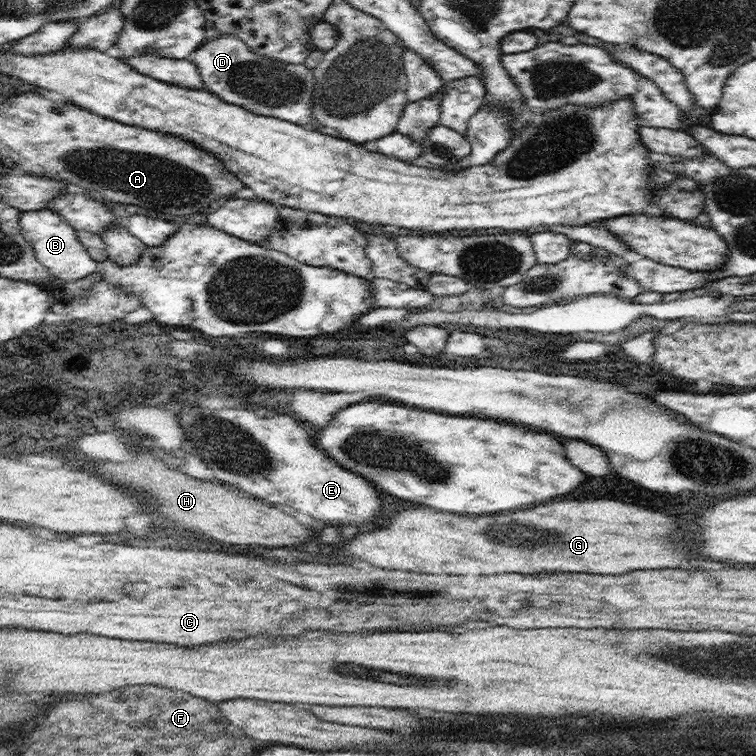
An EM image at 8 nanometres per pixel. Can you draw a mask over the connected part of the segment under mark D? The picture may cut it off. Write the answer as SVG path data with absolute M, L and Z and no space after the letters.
M223 34L205 41L191 54L190 59L197 66L208 91L224 102L259 115L270 115L323 131L324 126L319 126L312 116L316 80L313 71L305 63L286 64L256 54L239 36L233 34Z

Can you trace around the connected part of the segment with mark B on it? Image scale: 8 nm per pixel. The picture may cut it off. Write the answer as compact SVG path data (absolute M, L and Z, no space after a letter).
M46 209L27 210L20 215L20 229L26 242L34 249L35 257L45 266L51 276L63 282L76 282L99 270L86 247L78 240L76 229L57 212Z

